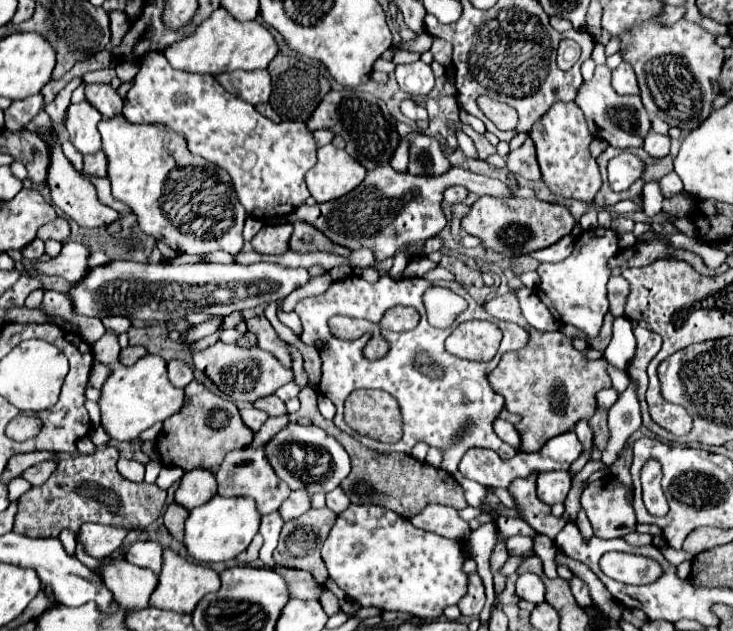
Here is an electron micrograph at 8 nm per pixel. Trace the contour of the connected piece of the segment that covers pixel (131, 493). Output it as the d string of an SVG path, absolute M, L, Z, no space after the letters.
M105 446L95 454L61 460L57 472L37 488L19 498L13 532L31 538L57 538L63 528L79 530L85 522L113 524L127 528L145 528L155 522L165 508L165 490L155 484L133 484L117 472L117 448Z

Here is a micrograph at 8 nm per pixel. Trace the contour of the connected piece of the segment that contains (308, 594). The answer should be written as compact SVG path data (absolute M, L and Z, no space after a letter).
M275 568L281 576L287 576L287 584L291 584L293 598L301 600L319 600L323 592L323 584L319 584L311 572L297 568Z

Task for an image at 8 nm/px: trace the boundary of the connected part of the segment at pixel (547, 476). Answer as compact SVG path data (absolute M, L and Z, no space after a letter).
M553 470L543 472L537 478L537 496L549 506L557 502L565 502L567 492L571 488L571 472L569 470Z

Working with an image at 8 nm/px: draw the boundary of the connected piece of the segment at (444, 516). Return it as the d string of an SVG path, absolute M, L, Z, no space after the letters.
M427 506L417 516L411 518L411 524L415 524L421 530L435 532L443 538L451 540L467 540L469 538L469 524L459 516L459 512L451 506Z

